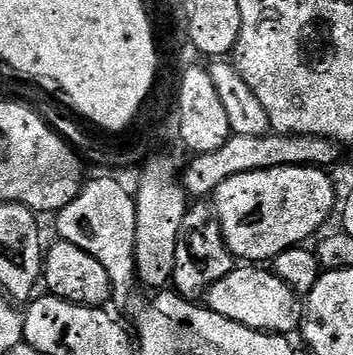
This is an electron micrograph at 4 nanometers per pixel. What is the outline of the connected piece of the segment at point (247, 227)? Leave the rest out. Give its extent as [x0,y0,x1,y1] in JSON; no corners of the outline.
[213,165,337,263]

